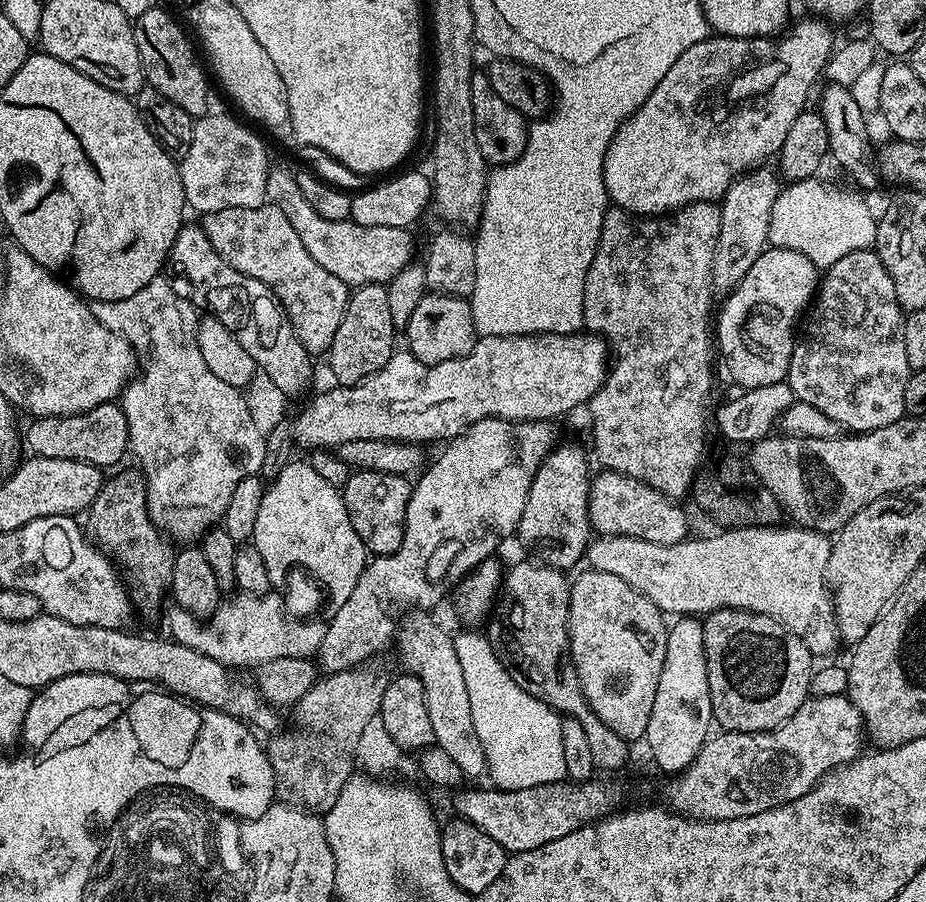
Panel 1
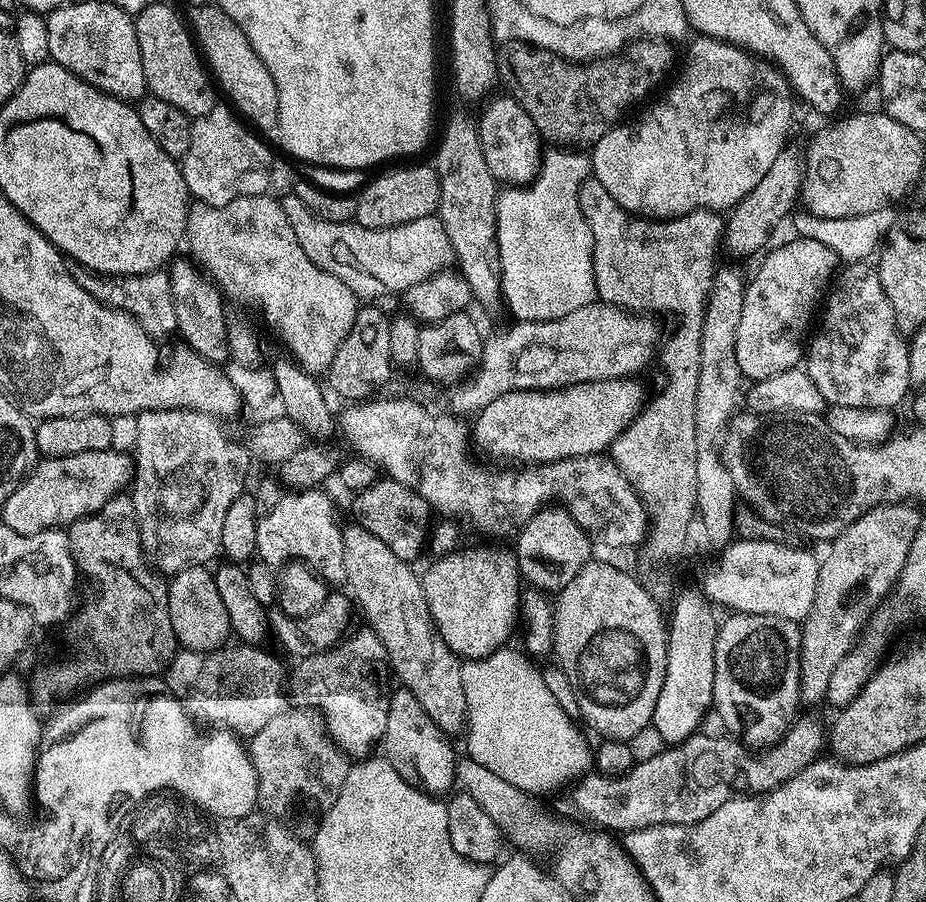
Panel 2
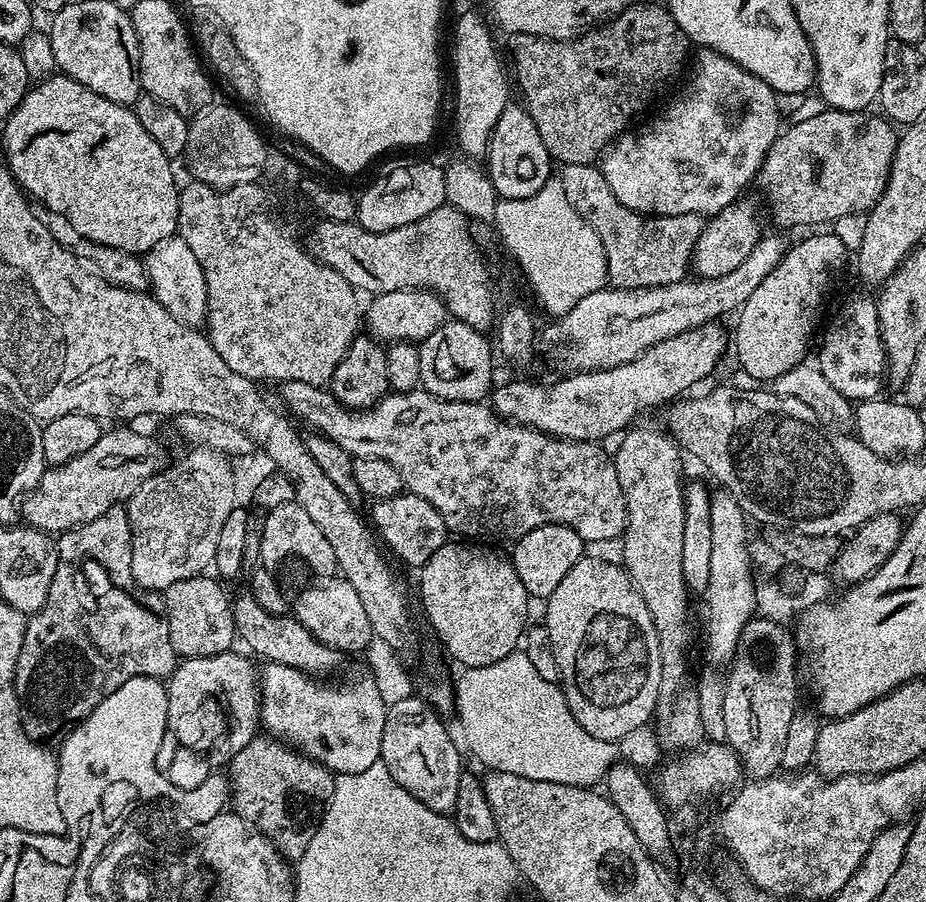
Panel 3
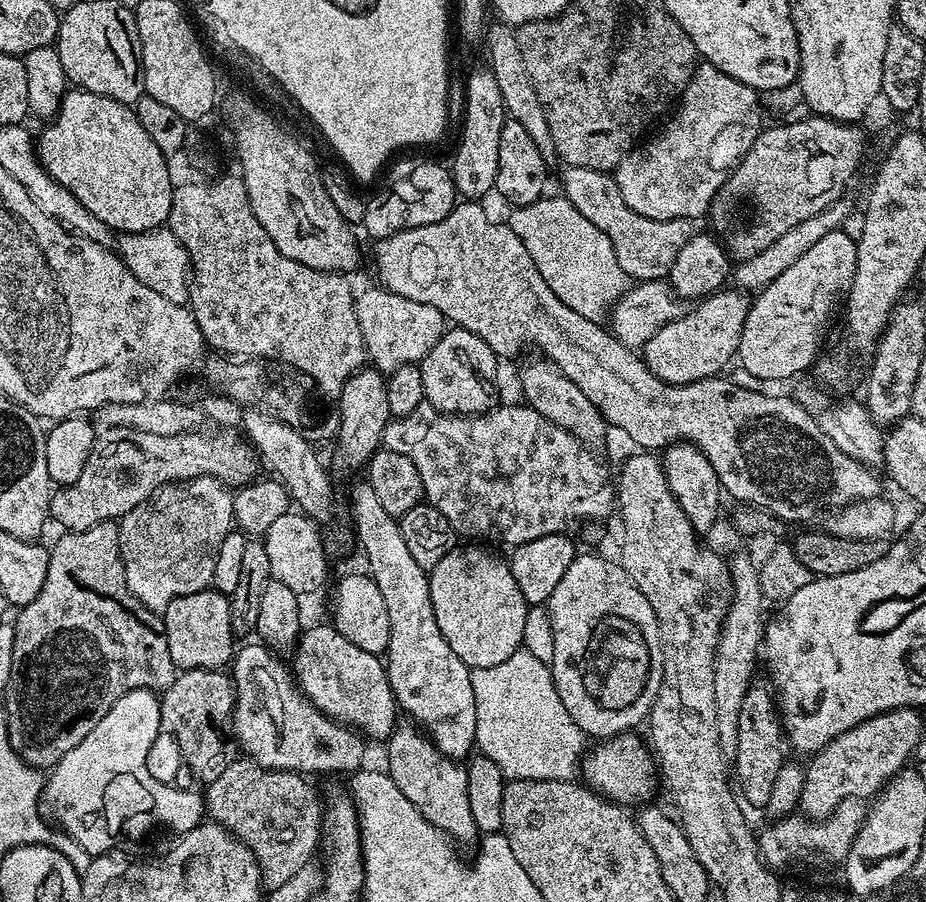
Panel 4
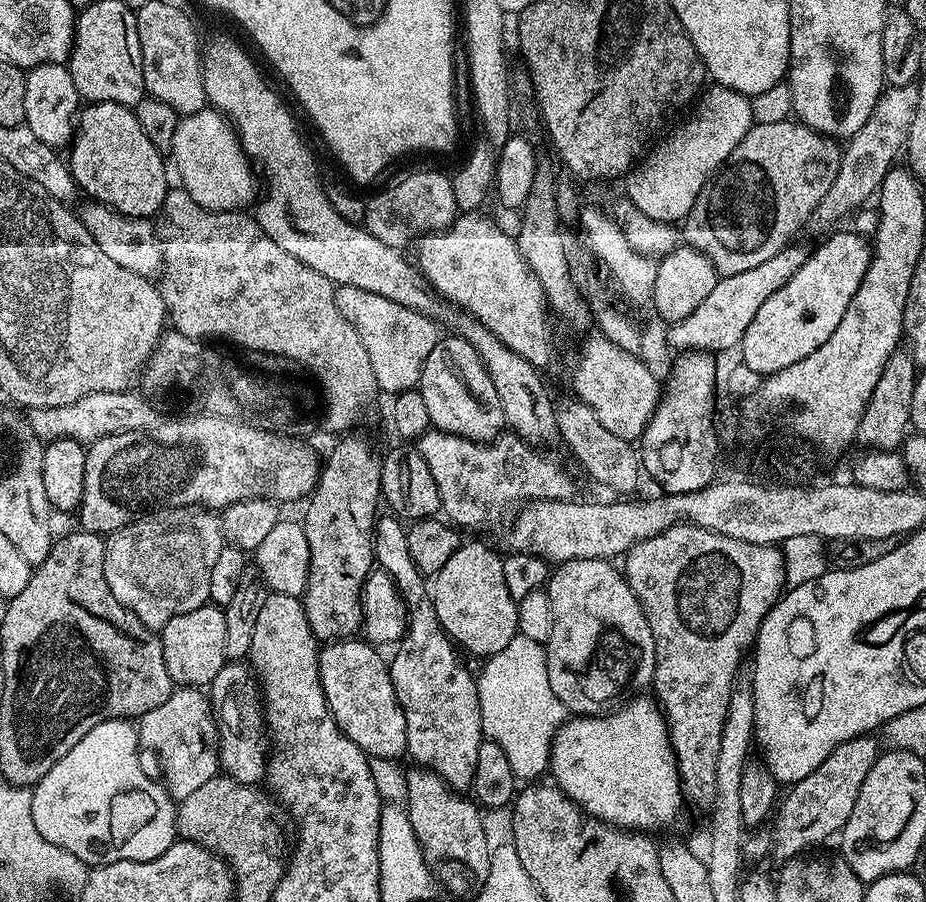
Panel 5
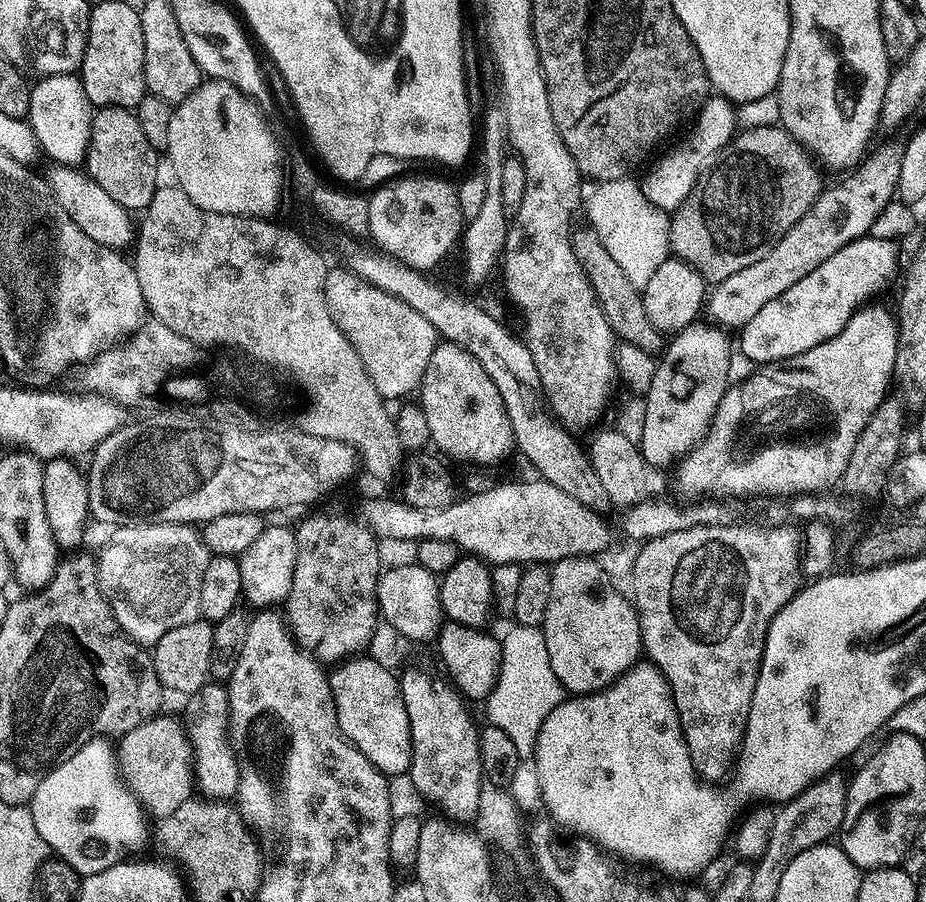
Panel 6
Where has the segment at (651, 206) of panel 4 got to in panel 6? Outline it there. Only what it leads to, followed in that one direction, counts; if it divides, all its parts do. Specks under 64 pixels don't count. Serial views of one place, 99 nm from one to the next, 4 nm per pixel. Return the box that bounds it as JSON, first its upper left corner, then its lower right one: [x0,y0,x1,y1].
[642,94,738,214]

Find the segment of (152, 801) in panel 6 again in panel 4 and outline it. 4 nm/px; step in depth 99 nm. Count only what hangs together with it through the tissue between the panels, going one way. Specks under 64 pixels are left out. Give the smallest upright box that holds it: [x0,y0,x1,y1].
[159,668,236,786]

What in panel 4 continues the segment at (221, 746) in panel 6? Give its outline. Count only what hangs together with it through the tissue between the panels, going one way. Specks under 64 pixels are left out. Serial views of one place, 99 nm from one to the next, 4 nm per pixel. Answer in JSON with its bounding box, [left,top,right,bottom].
[230,642,366,774]

